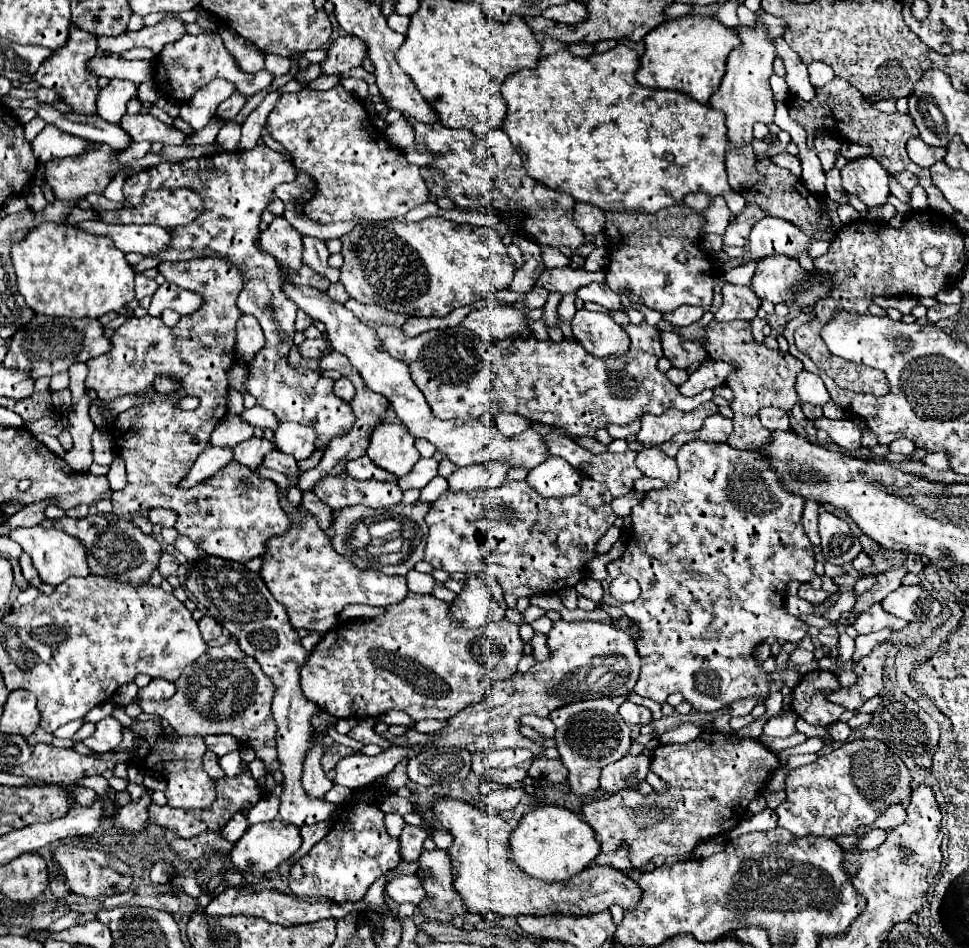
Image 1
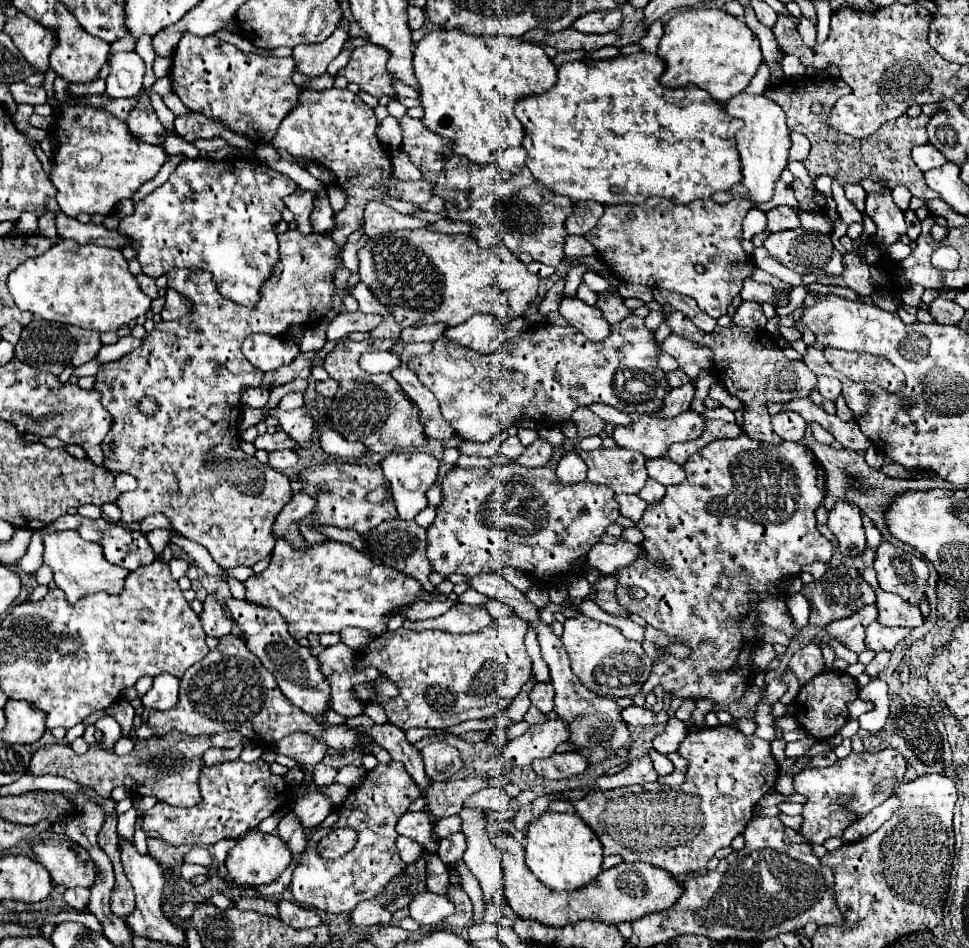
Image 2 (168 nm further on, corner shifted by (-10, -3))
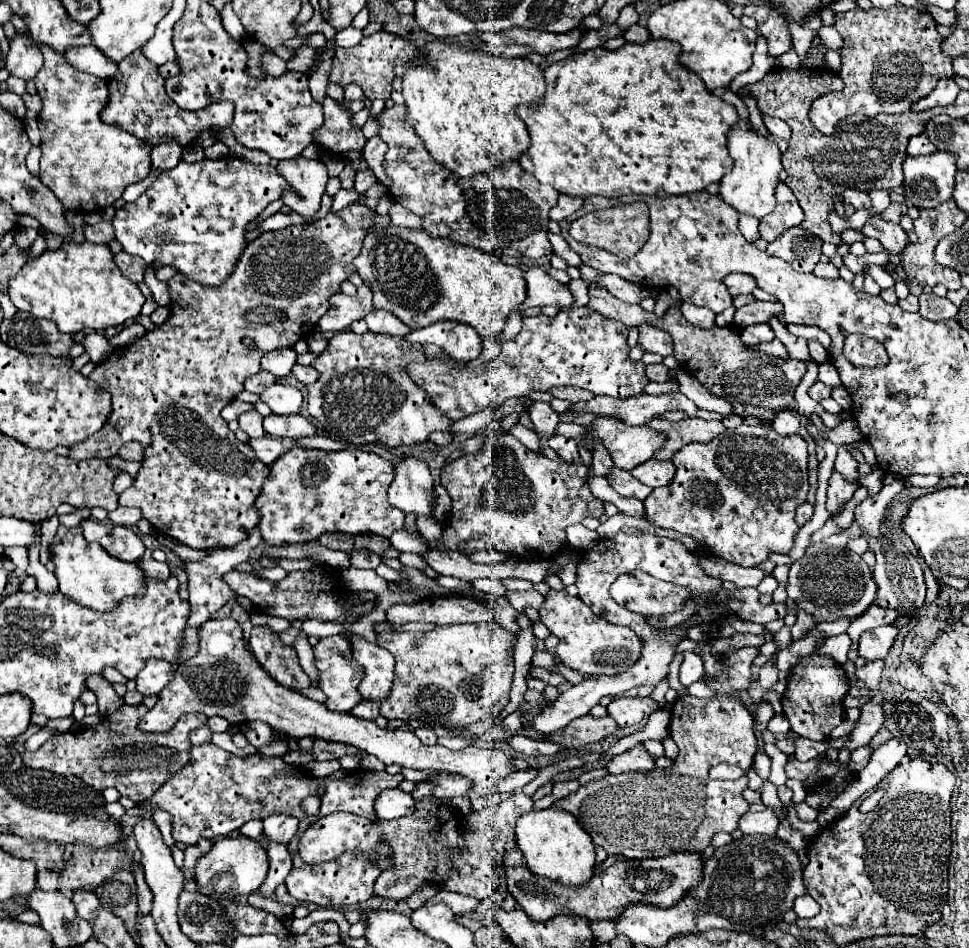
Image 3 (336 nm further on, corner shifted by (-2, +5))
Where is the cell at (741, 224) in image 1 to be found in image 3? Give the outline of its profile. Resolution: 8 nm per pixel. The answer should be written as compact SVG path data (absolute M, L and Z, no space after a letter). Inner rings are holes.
M778 182L776 198L778 198L776 210L760 220L760 236L766 242L774 242L784 230L792 226L800 226L804 220L804 212L796 196L790 192L790 188L784 182Z

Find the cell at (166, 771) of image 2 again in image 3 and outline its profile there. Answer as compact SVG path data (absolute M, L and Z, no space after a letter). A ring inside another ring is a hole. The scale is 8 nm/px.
M142 704L120 706L116 712L104 716L96 726L84 726L78 732L64 732L46 740L36 752L24 752L24 764L30 768L42 768L66 776L78 776L96 790L116 788L132 802L150 800L156 790L170 778L174 770L180 770L188 762L188 732L206 724L204 714L182 716L172 730L162 734L144 732L138 728L142 717Z

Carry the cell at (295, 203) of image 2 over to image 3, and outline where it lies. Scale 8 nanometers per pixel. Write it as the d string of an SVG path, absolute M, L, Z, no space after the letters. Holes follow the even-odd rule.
M298 156L294 160L282 160L276 170L294 188L294 192L282 196L282 202L302 216L312 216L320 208L320 198L328 180L324 162Z

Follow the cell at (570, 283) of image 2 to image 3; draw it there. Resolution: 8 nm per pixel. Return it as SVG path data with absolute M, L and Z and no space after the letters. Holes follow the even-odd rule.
M548 232L548 240L550 240L550 244L554 246L554 252L556 252L558 256L562 256L570 266L578 267L582 264L582 260L578 260L578 256L570 250L570 246L566 246L566 240L564 240L560 234Z

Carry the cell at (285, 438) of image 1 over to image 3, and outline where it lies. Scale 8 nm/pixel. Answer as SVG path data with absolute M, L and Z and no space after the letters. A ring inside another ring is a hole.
M272 384L260 394L260 400L268 404L274 414L294 414L300 410L302 394L290 384Z

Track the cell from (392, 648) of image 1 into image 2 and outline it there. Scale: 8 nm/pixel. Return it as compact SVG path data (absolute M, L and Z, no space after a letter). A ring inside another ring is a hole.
M510 616L504 620L494 620L490 626L486 626L480 632L468 634L468 636L456 636L448 634L444 630L408 630L400 628L396 632L386 632L384 636L376 636L366 652L356 654L356 666L362 670L366 666L374 666L380 676L390 680L398 686L400 694L394 698L382 698L378 692L374 692L374 682L356 684L352 688L354 696L362 702L376 700L386 710L390 724L402 728L404 732L410 728L444 728L454 726L464 720L472 718L486 718L496 714L498 710L504 710L510 706L510 702L520 694L522 686L526 684L530 672L532 672L532 660L524 650L524 636L528 626L518 618Z

